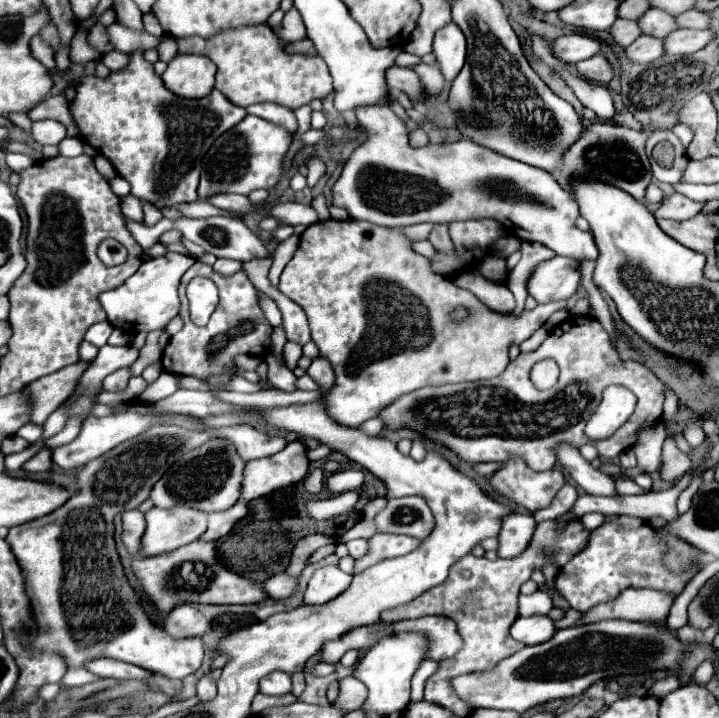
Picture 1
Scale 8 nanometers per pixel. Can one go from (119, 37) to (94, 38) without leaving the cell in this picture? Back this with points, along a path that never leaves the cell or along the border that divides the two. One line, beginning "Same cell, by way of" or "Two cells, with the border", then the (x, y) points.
Two cells, with the border (105, 27), (105, 35), (107, 35), (107, 37), (109, 38), (109, 43), (113, 46), (113, 49)

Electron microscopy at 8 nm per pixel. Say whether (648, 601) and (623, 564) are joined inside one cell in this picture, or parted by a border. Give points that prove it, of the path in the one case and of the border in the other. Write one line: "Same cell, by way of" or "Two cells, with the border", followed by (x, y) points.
Two cells, with the border (585, 613), (598, 606), (598, 604), (616, 600), (628, 588), (647, 588), (653, 591), (665, 592), (666, 595), (676, 597)

